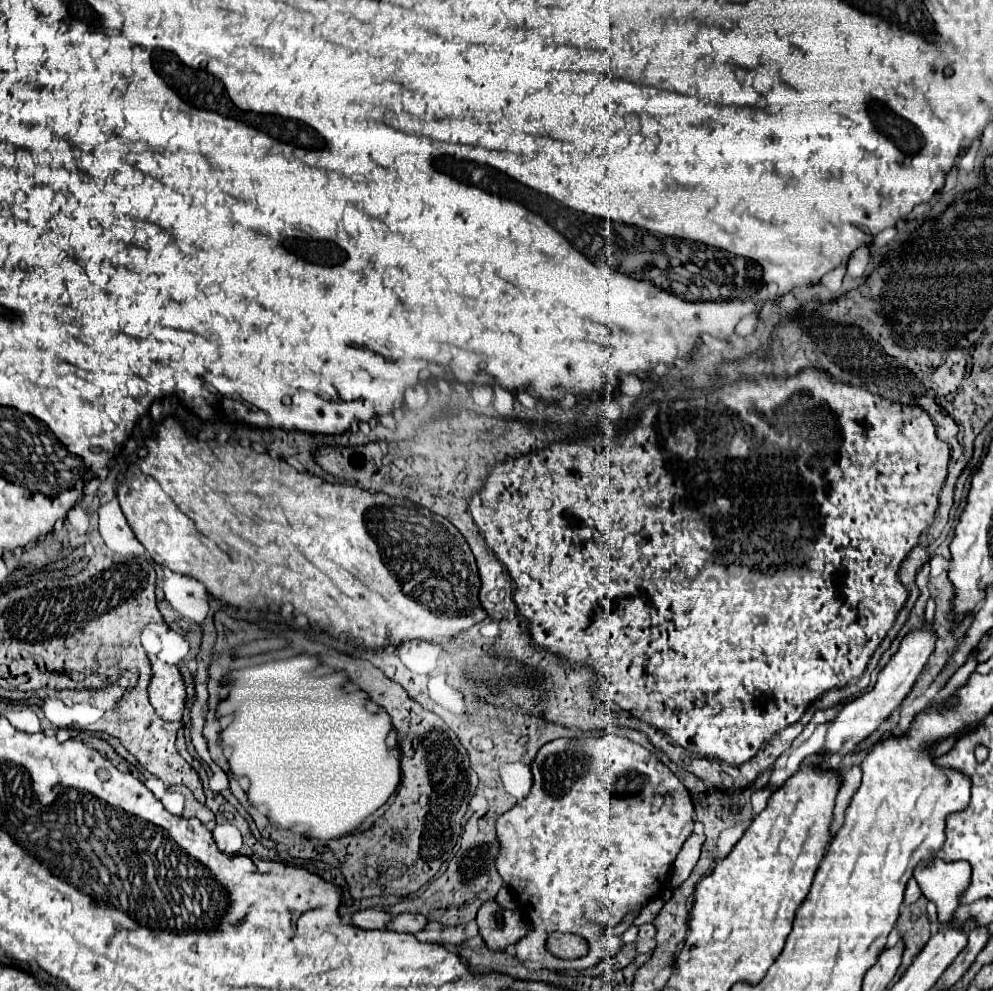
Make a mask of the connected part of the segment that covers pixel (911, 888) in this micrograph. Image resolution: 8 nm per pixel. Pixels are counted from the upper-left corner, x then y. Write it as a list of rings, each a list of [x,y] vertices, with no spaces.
[[[911,878],[909,882],[907,882],[907,890],[905,890],[905,902],[907,904],[913,904],[913,902],[917,902],[917,898],[921,896],[921,888],[919,888],[919,884],[915,882],[915,878]]]

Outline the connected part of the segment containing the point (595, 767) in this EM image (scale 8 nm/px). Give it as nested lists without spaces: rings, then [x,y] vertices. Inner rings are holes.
[[[621,736],[559,738],[559,740],[553,740],[553,742],[547,742],[545,746],[541,746],[535,760],[531,762],[531,772],[533,772],[533,786],[531,786],[529,796],[519,800],[511,810],[501,814],[497,818],[497,822],[495,822],[495,834],[497,834],[497,842],[499,842],[499,854],[495,856],[497,872],[503,878],[505,886],[515,892],[521,914],[531,922],[531,928],[533,928],[531,932],[527,932],[527,936],[523,936],[515,944],[515,952],[517,952],[517,958],[521,962],[539,960],[543,964],[543,968],[547,968],[547,970],[569,970],[569,968],[585,970],[585,966],[595,966],[601,958],[611,956],[617,950],[621,950],[619,938],[607,938],[603,934],[605,928],[621,924],[639,904],[661,896],[661,892],[667,888],[675,856],[681,850],[683,842],[693,832],[693,812],[695,812],[693,810],[693,800],[691,800],[691,794],[685,790],[683,782],[653,752],[649,752],[643,746],[639,746],[639,744],[635,744],[635,742],[627,740],[627,738],[621,738]],[[551,932],[571,932],[571,934],[577,934],[577,936],[585,938],[587,944],[589,944],[589,952],[585,956],[581,956],[581,958],[575,958],[575,960],[563,960],[563,958],[553,956],[547,950],[547,938],[549,938]]]

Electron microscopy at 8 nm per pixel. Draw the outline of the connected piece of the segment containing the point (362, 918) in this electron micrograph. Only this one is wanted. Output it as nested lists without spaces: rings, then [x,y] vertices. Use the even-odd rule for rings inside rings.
[[[359,910],[351,916],[353,926],[359,926],[363,930],[381,930],[385,928],[385,922],[389,922],[391,914],[387,912],[379,912],[379,910]]]

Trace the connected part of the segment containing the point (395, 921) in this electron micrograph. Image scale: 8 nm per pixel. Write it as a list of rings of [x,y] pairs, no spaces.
[[[397,914],[397,916],[393,916],[391,922],[387,924],[387,930],[417,934],[417,932],[423,930],[425,924],[427,924],[427,918],[421,916],[421,914]]]

